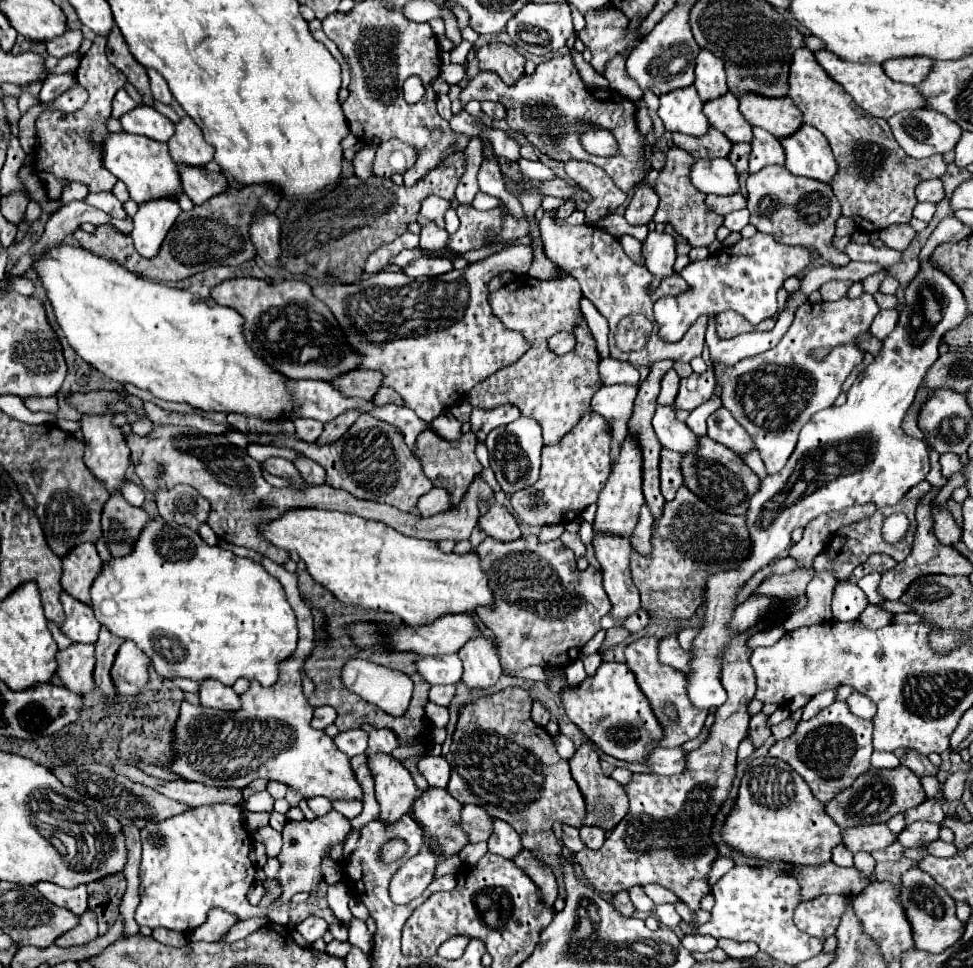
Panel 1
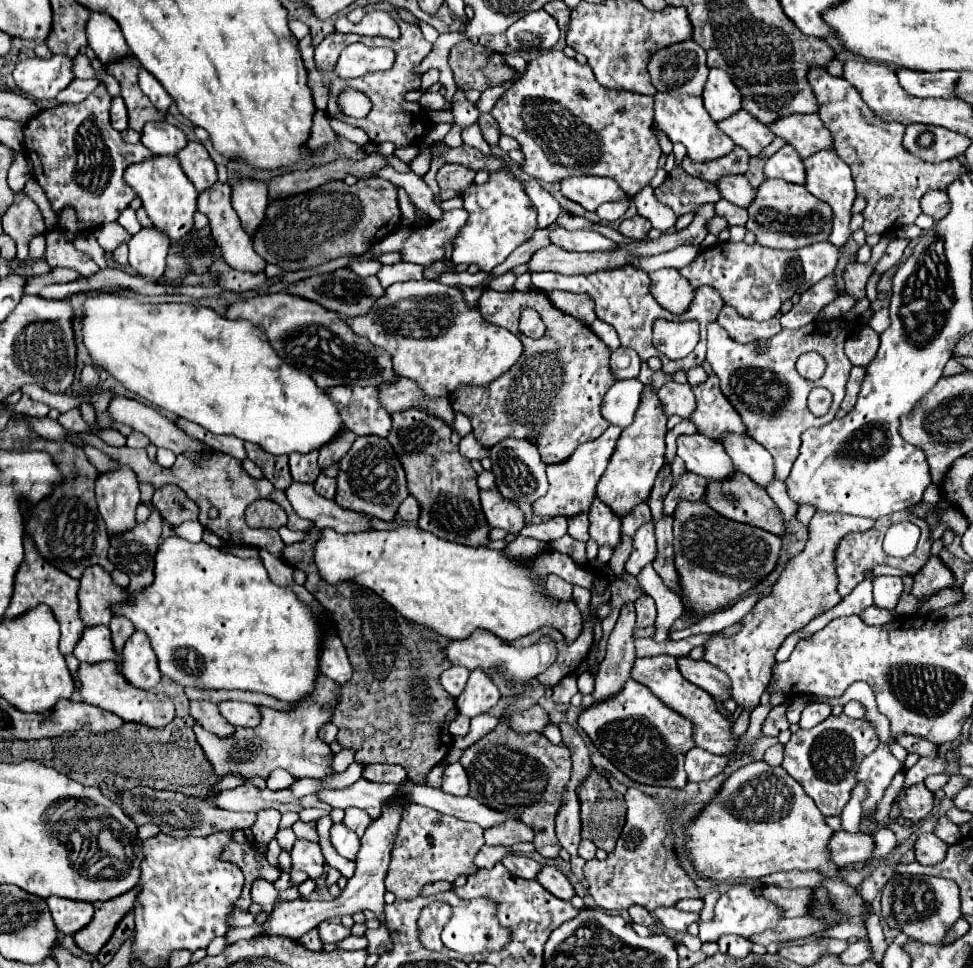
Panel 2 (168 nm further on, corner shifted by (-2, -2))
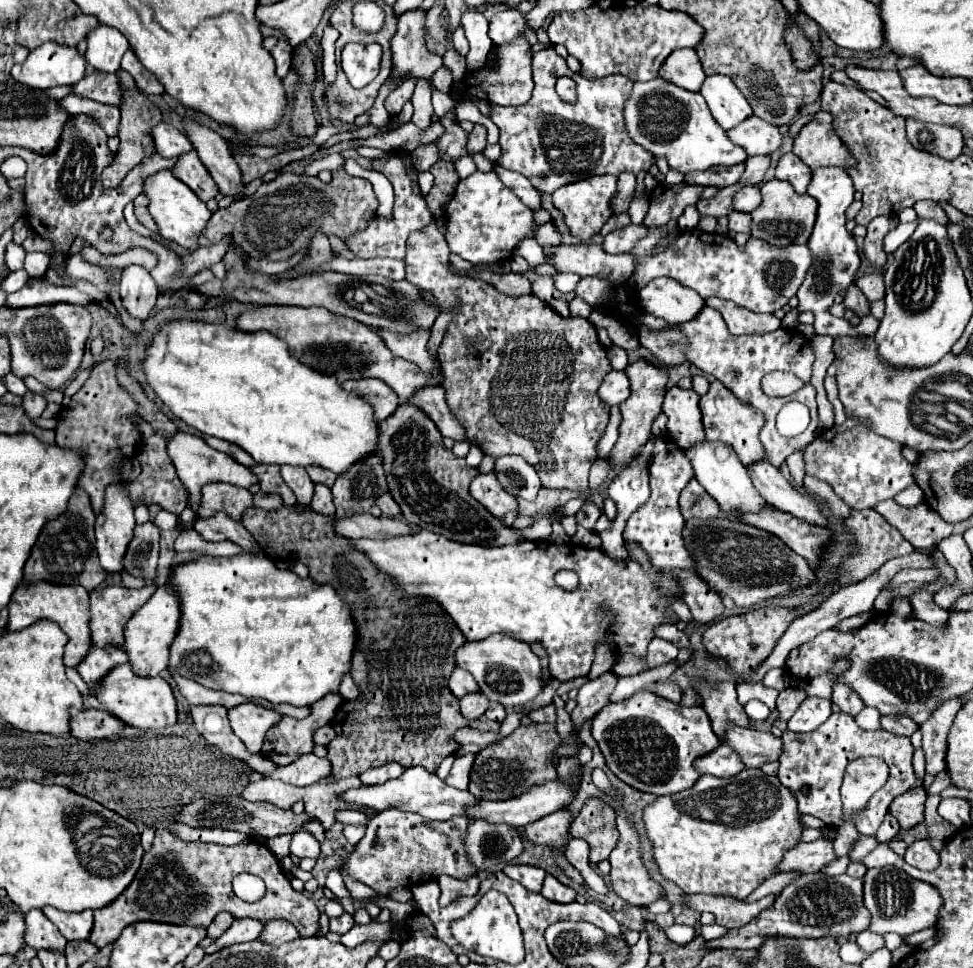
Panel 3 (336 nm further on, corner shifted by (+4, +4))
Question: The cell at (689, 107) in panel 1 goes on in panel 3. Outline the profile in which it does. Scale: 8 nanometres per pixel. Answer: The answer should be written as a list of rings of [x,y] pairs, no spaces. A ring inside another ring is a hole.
[[[660,77],[634,83],[630,99],[624,107],[624,119],[630,137],[638,145],[654,153],[654,157],[666,157],[670,167],[682,173],[710,169],[716,165],[736,165],[748,159],[746,151],[734,145],[726,131],[714,121],[700,93],[686,91]]]

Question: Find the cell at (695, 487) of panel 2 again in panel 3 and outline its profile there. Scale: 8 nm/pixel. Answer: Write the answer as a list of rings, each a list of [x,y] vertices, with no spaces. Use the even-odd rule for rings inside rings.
[[[690,479],[690,485],[686,485],[686,489],[682,489],[680,509],[682,509],[684,519],[690,519],[690,517],[708,519],[708,517],[720,517],[722,515],[714,497],[710,497],[706,493],[706,489],[702,489],[702,485],[698,485],[696,479]]]

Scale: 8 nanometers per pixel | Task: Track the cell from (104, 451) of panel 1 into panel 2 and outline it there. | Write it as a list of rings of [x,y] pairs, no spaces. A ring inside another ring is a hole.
[[[130,467],[98,475],[96,503],[106,523],[108,535],[122,535],[136,525],[136,507],[140,503],[138,479]]]

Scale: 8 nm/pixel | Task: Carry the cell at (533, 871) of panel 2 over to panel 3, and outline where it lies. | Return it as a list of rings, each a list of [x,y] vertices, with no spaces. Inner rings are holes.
[[[506,865],[506,867],[504,867],[504,873],[506,873],[510,879],[520,881],[526,889],[530,889],[530,891],[534,891],[534,893],[540,893],[542,881],[544,881],[544,875],[546,875],[544,869],[534,867],[534,865]]]

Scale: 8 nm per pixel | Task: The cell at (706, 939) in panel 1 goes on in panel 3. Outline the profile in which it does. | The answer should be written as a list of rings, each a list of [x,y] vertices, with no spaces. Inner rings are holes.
[[[672,925],[672,927],[664,927],[664,933],[666,933],[666,937],[668,937],[670,941],[676,941],[676,943],[680,943],[680,945],[690,943],[690,941],[696,937],[694,929],[688,927],[688,925]]]

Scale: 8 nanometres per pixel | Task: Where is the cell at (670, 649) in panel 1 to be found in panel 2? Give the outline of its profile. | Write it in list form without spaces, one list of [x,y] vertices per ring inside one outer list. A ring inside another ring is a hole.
[[[688,657],[678,659],[680,673],[706,693],[710,693],[716,701],[724,701],[730,697],[730,679],[720,669],[712,667],[706,661],[692,661]]]

